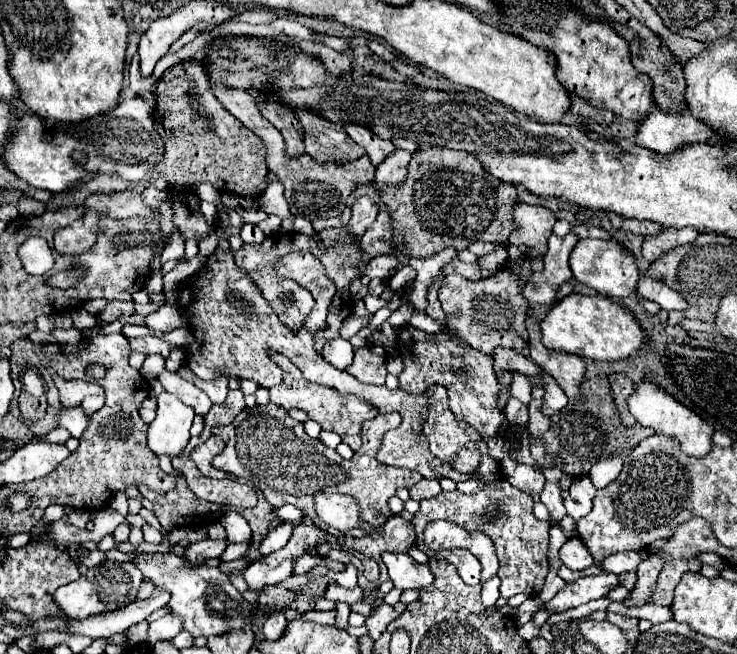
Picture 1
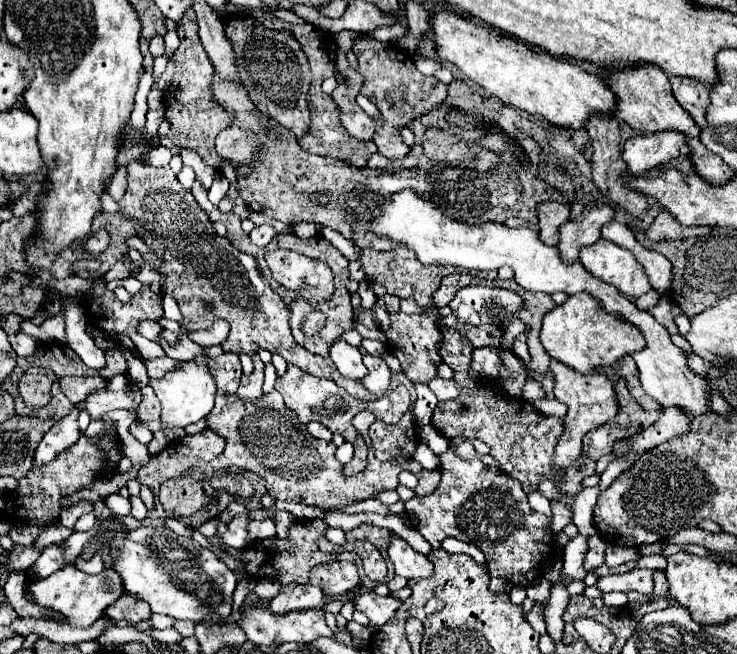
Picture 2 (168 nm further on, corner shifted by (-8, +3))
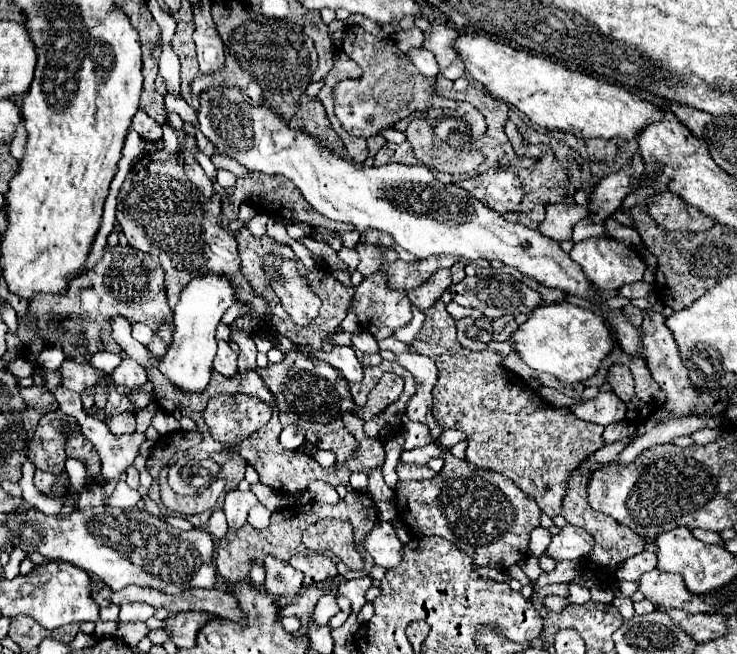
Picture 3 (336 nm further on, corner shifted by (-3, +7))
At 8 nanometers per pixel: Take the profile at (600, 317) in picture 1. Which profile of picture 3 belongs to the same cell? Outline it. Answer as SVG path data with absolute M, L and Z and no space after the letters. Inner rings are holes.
M566 301L536 307L508 341L514 343L514 351L528 367L554 375L564 387L592 377L614 345L602 317Z

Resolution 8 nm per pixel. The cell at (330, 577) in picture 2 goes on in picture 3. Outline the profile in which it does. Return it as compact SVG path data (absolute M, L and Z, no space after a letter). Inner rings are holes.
M294 555L290 559L290 565L304 573L304 579L302 579L304 585L326 581L326 579L338 575L332 559L324 557L324 555Z

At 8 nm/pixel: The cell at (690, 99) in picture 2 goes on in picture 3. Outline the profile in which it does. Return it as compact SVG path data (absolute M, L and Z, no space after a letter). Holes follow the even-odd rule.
M674 103L672 113L674 113L674 115L678 117L678 121L680 121L682 125L686 125L686 127L692 131L692 135L696 135L698 139L704 137L704 127L712 121L712 117L710 117L708 113L702 113L702 111L692 109L692 107L682 107L682 105L678 105L678 103Z

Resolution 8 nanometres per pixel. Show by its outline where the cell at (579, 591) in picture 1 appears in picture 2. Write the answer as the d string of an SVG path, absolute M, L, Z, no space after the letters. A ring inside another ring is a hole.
M631 569L621 575L607 575L597 581L597 587L601 593L611 593L611 591L639 591L643 595L651 595L653 591L653 579L651 579L651 569Z

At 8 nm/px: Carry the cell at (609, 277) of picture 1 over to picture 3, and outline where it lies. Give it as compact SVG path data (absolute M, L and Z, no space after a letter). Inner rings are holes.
M608 235L600 237L600 239L586 239L586 241L580 241L572 247L570 251L570 257L574 263L578 263L586 275L586 279L596 287L596 289L602 289L602 291L616 291L620 289L622 285L626 283L634 283L634 281L640 281L644 271L646 271L646 263L640 261L634 265L632 263L632 253L634 249L630 249L628 245L624 245L622 241L616 241L616 239L610 239Z

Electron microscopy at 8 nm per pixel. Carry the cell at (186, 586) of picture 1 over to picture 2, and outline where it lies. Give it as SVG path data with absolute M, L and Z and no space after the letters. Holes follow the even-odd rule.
M139 527L137 531L127 531L125 539L123 531L117 529L111 539L111 555L115 557L115 571L123 575L127 593L147 601L153 613L193 621L195 625L223 625L231 615L237 577L197 541L179 537L167 527Z

